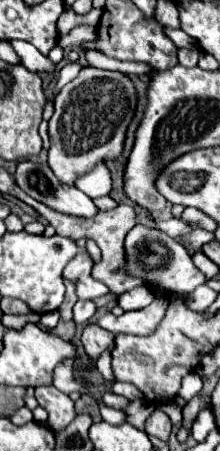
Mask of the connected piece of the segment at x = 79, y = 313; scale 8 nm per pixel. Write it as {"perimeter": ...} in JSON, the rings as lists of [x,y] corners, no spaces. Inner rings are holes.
{"perimeter":[[[78,300],[74,304],[74,322],[76,324],[84,324],[90,318],[94,318],[96,314],[96,304],[92,300]]]}

